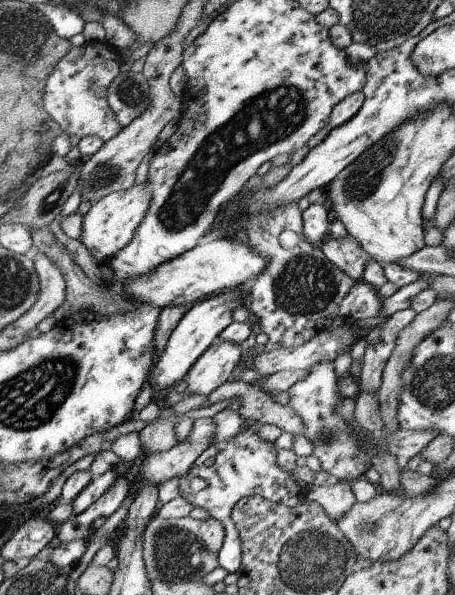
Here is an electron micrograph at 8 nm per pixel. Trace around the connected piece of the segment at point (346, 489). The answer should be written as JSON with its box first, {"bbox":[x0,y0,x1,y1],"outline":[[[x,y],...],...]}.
{"bbox":[307,481,357,521],"outline":[[[338,481],[329,486],[314,486],[307,499],[318,503],[332,521],[344,517],[344,513],[348,513],[357,501],[348,481]]]}

